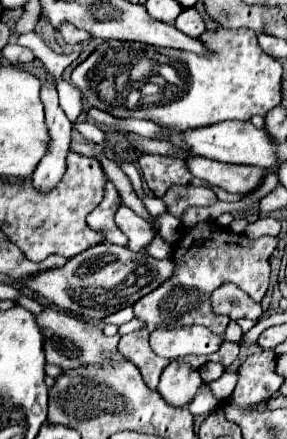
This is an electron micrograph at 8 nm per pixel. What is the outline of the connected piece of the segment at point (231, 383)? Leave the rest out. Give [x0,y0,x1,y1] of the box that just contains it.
[202,372,238,402]

